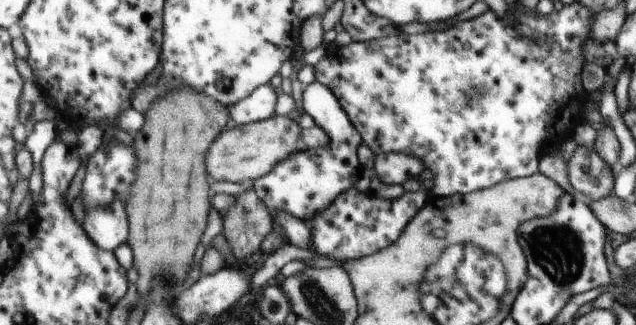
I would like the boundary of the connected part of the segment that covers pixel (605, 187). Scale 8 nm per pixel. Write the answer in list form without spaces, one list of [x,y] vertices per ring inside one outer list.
[[[576,146],[566,161],[567,177],[571,187],[593,202],[611,195],[614,179],[612,169],[605,167],[593,147]]]

